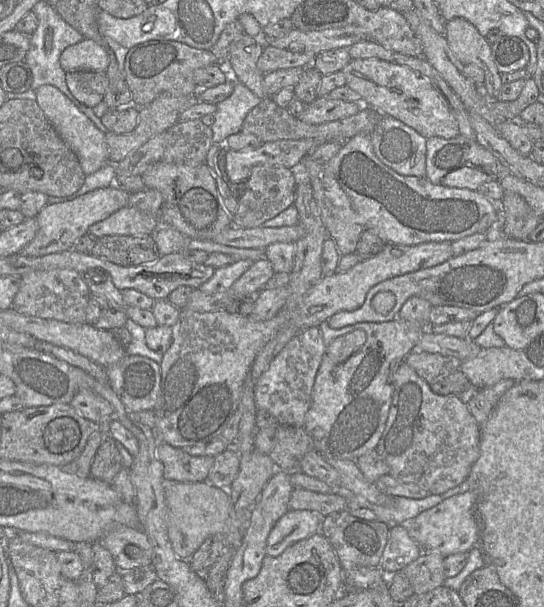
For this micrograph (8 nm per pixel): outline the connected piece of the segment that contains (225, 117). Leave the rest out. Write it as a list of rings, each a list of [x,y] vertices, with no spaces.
[[[236,81],[232,94],[216,105],[215,122],[211,125],[213,143],[224,146],[230,135],[240,132],[249,111],[261,101],[244,84]]]

